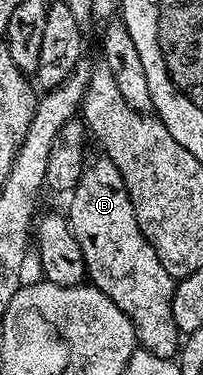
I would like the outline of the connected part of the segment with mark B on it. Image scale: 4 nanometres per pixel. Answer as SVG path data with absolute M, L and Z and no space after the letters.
M98 156L94 162L92 159L81 171L81 178L68 198L69 227L75 240L79 240L79 248L83 248L88 281L115 300L129 317L140 349L160 358L173 358L179 350L179 331L175 316L171 316L175 279L163 268L147 236L143 236L119 168L110 158Z

